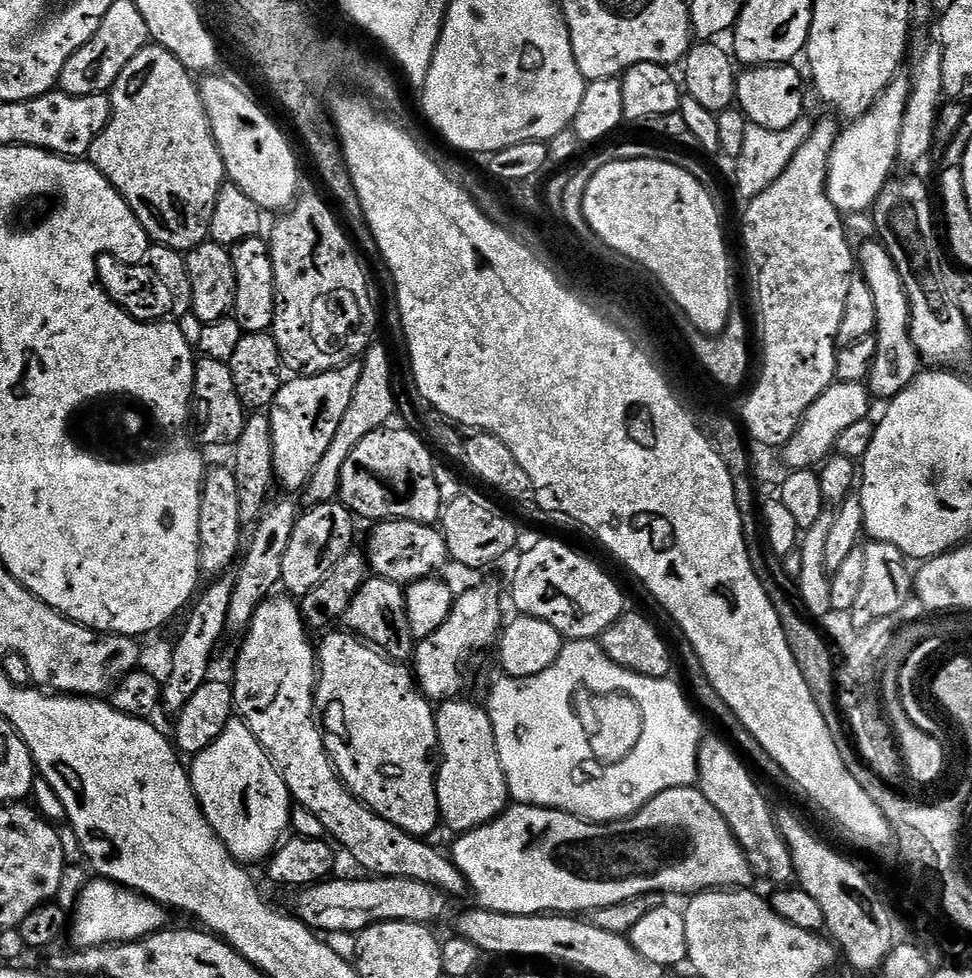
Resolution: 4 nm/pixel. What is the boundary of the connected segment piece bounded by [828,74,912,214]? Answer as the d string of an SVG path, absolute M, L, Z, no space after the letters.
M897 75L882 90L882 94L857 120L851 121L834 142L828 167L828 197L841 214L867 213L875 204L878 194L888 185L898 164L898 142L902 138L902 118L906 114L912 93L909 77Z

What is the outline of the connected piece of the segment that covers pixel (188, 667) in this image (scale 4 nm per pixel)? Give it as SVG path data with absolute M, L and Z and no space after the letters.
M227 572L218 576L205 591L204 589L193 601L187 613L186 624L178 638L175 639L173 669L168 680L163 682L161 687L161 703L164 710L178 714L190 700L191 695L209 679L210 662L212 654L223 634L226 632L230 598L236 589L235 573Z

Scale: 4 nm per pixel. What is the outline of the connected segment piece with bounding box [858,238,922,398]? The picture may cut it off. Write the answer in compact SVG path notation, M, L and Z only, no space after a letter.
M871 238L858 248L858 272L864 277L866 286L874 298L874 310L878 310L876 327L876 353L872 359L872 369L868 374L866 387L873 397L891 398L916 379L922 368L920 355L910 338L910 302L906 286L902 286L902 277L898 275L898 266L890 258L879 239Z

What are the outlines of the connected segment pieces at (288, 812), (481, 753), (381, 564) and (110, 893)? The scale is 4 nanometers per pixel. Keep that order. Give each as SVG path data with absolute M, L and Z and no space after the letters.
M239 718L229 720L226 730L222 730L222 734L218 734L218 738L210 742L206 750L195 753L191 760L192 789L210 826L218 834L220 841L228 847L228 853L245 866L253 866L259 860L267 861L289 831L294 801L286 782L282 782L280 771L273 766L268 751L261 746L258 738L254 738L250 726Z
M465 698L443 701L435 709L436 733L438 734L438 771L436 774L436 797L440 807L443 827L448 827L452 834L469 832L478 826L488 824L495 816L504 813L509 807L510 797L506 774L498 758L498 746L494 738L494 726L488 717L487 707L471 704Z
M382 520L375 525L376 528L368 536L368 548L366 547L366 559L371 575L381 576L390 582L407 586L415 580L429 579L433 574L440 574L447 564L450 564L448 547L444 541L439 527L410 522L409 520Z
M103 878L95 879L81 890L80 897L76 900L76 909L70 912L73 949L128 944L131 940L142 940L145 936L164 931L169 923L169 913L163 904L141 896L139 892L130 888L124 888L121 884L113 884L112 881Z

